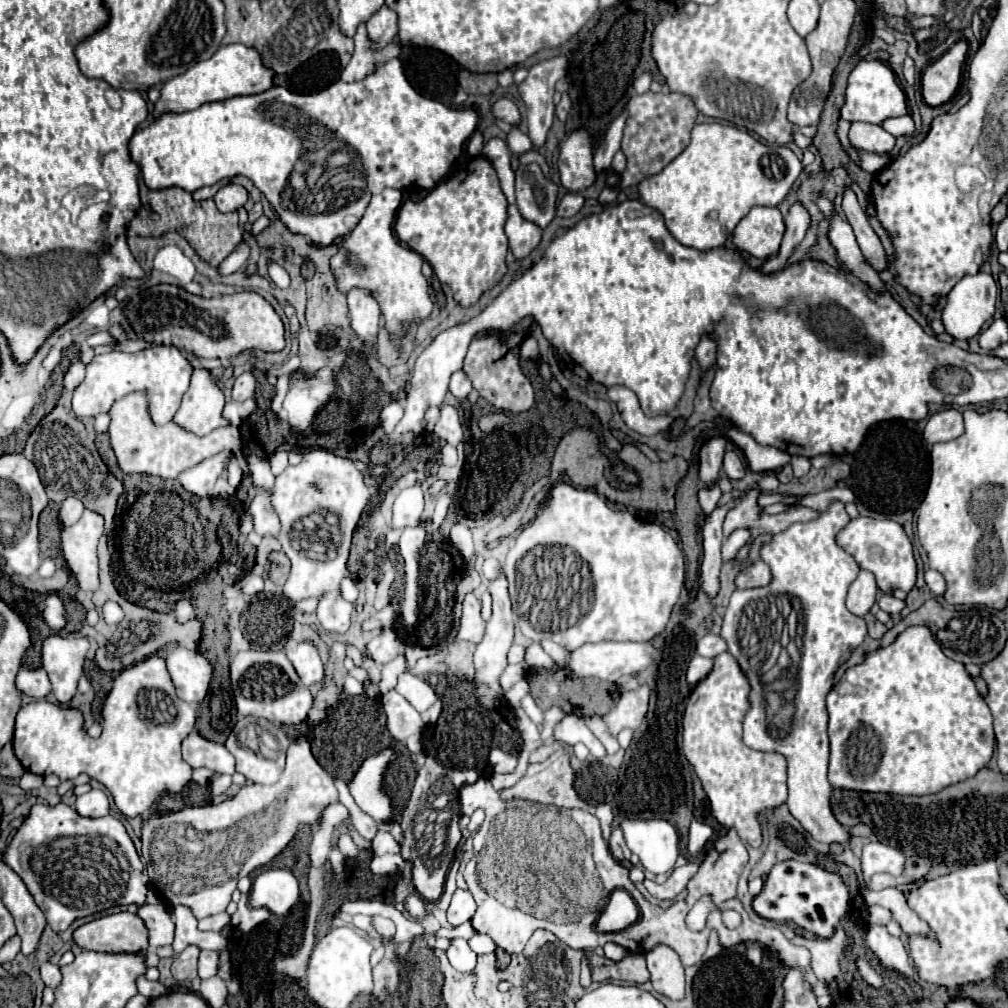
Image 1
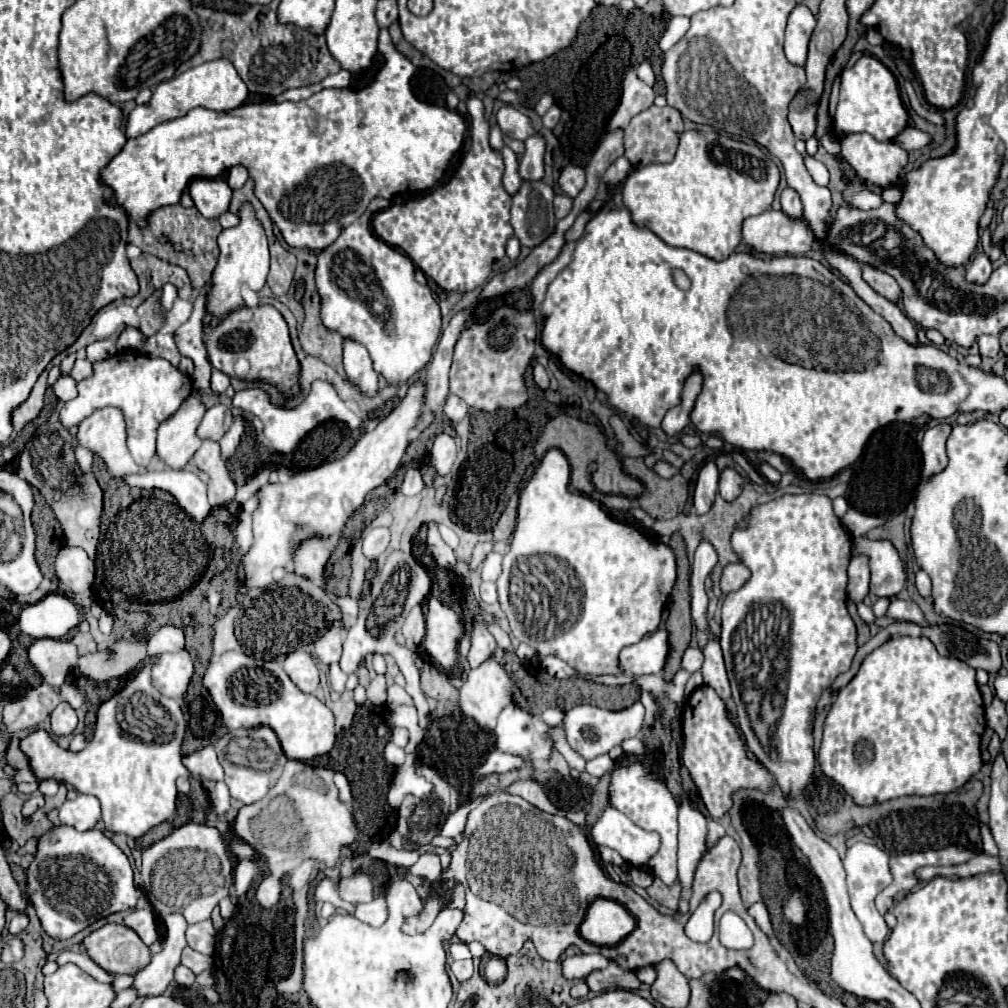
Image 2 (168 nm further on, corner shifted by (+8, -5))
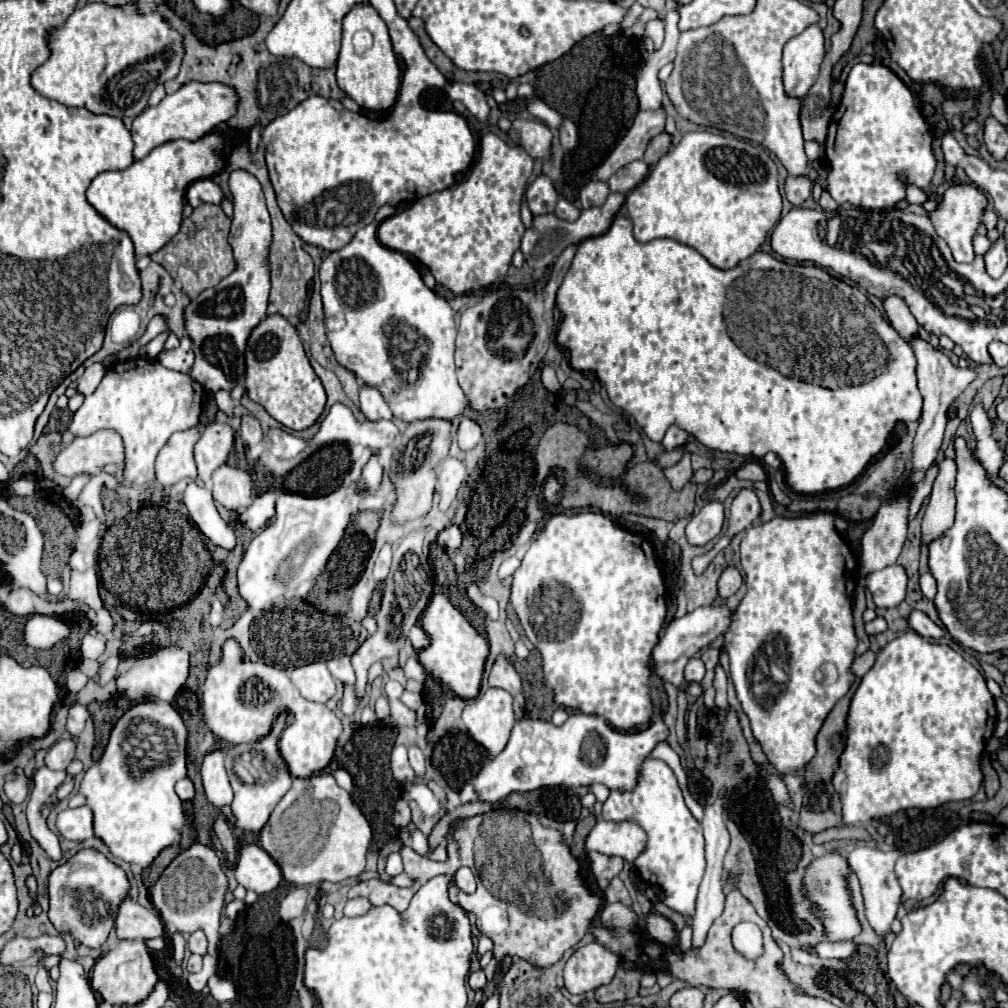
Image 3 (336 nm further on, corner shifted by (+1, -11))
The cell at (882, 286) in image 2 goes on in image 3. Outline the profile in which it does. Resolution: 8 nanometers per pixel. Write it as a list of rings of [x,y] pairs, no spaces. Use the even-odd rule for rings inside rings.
[[[886,296],[882,300],[884,304],[884,310],[890,318],[890,324],[894,326],[894,330],[908,340],[908,336],[914,336],[918,332],[918,324],[916,324],[916,318],[910,314],[906,302],[900,298],[900,296]]]

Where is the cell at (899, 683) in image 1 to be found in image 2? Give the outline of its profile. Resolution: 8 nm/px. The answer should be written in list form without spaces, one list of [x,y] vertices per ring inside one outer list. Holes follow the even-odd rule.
[[[899,636],[875,648],[855,678],[837,694],[825,718],[819,764],[859,806],[873,806],[893,798],[917,794],[949,794],[975,776],[981,762],[981,734],[985,732],[985,706],[975,670],[957,658],[945,658],[929,638]]]

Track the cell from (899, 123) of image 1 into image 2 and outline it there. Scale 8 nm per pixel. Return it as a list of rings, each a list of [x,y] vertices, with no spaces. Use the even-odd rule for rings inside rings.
[[[905,128],[905,130],[897,136],[897,140],[895,140],[895,144],[899,144],[901,148],[905,148],[907,152],[917,150],[917,148],[923,148],[923,146],[927,146],[929,142],[931,142],[931,136],[929,136],[927,132],[917,130],[917,128]]]

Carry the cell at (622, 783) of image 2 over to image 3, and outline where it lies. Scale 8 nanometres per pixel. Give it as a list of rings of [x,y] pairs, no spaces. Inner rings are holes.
[[[646,760],[642,764],[642,768],[638,770],[638,782],[632,790],[610,790],[608,800],[604,802],[604,810],[602,816],[606,820],[636,820],[648,834],[648,846],[646,850],[638,856],[636,860],[636,868],[642,874],[642,878],[646,882],[654,882],[654,886],[660,886],[662,890],[662,902],[686,916],[694,914],[694,902],[696,902],[696,894],[698,894],[698,886],[700,880],[704,876],[704,868],[706,868],[706,860],[704,860],[704,836],[702,836],[702,828],[698,824],[698,820],[690,814],[690,810],[684,804],[680,786],[676,782],[674,772],[662,762],[662,760]]]

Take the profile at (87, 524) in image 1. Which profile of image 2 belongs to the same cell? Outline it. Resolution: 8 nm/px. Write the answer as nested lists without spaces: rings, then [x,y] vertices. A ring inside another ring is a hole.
[[[61,548],[55,560],[55,574],[73,594],[85,592],[95,580],[93,560],[81,548]]]

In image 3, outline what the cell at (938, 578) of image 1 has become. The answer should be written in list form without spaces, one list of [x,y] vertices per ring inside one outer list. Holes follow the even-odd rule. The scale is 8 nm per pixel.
[[[926,572],[926,574],[920,576],[920,588],[922,588],[922,594],[928,600],[934,598],[934,594],[936,594],[936,580],[934,580],[934,576],[930,572]]]

